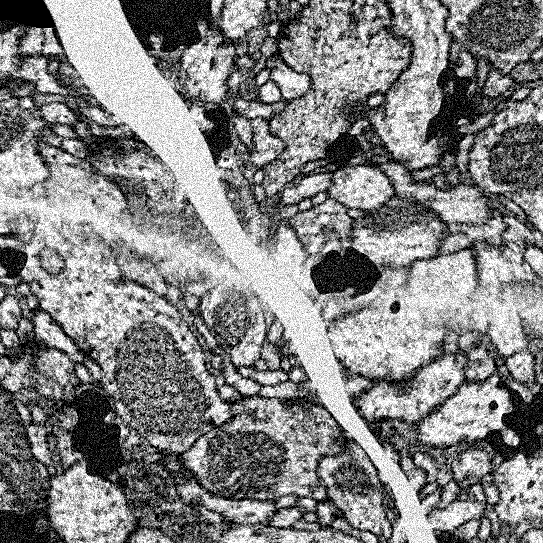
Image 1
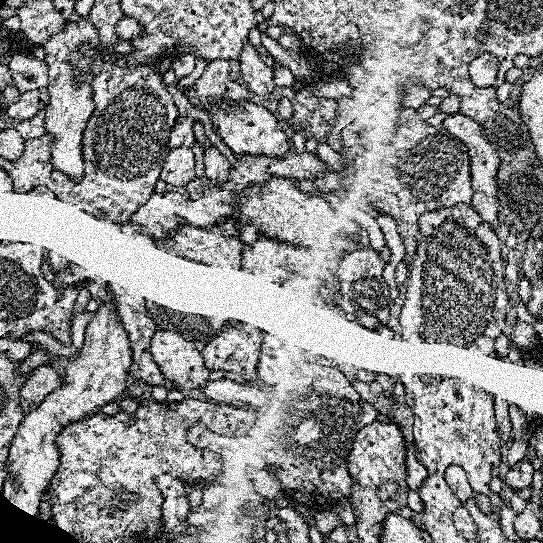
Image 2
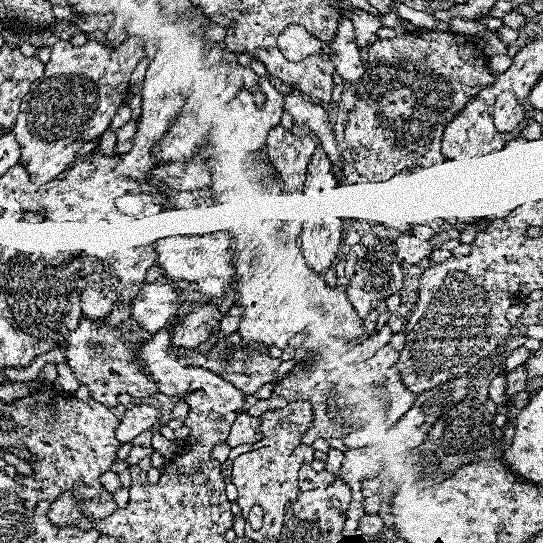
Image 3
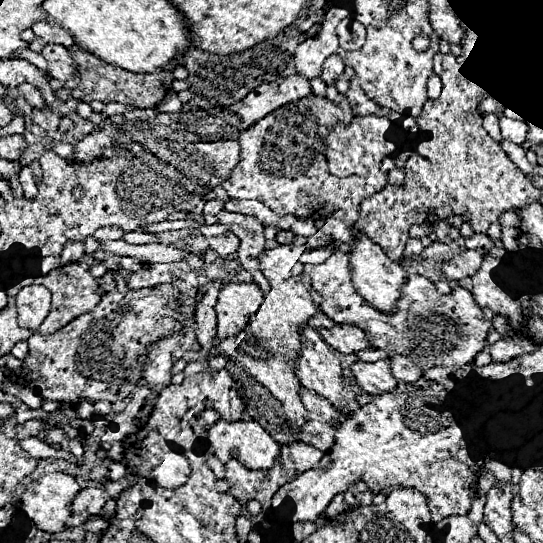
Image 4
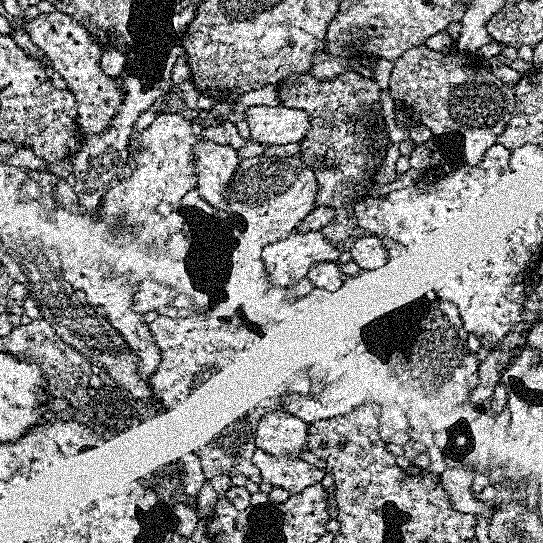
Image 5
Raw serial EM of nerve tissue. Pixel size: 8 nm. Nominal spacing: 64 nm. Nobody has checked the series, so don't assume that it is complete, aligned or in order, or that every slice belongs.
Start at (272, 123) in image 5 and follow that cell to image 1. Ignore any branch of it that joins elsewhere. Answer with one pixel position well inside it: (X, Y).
(361, 187)

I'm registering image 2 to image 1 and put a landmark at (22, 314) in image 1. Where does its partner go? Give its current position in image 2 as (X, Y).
(509, 469)

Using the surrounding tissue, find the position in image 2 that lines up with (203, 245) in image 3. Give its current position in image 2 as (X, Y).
(198, 211)

